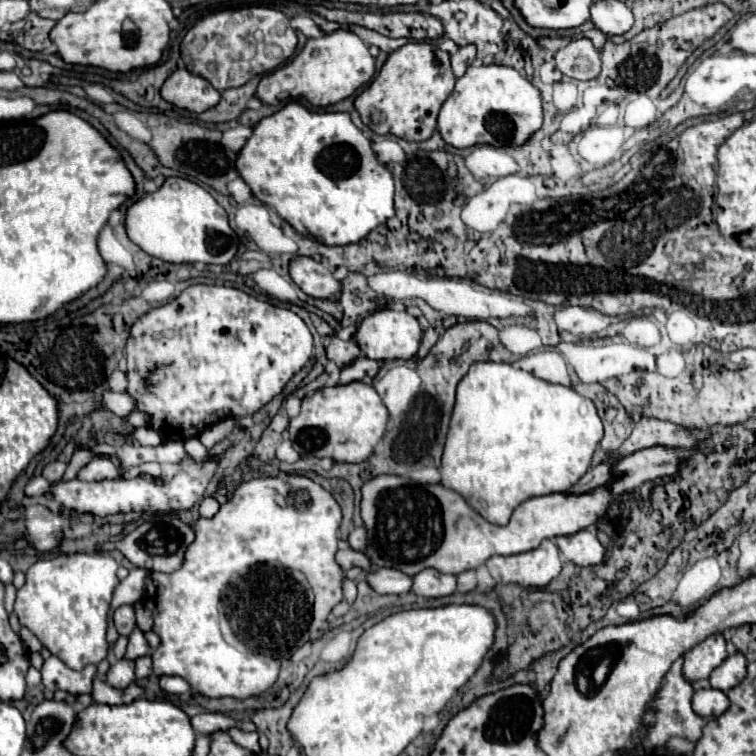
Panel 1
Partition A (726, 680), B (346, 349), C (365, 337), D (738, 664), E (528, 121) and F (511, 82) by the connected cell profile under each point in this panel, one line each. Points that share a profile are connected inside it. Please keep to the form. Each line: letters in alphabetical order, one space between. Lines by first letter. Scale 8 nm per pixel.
A D
B
C
E F

